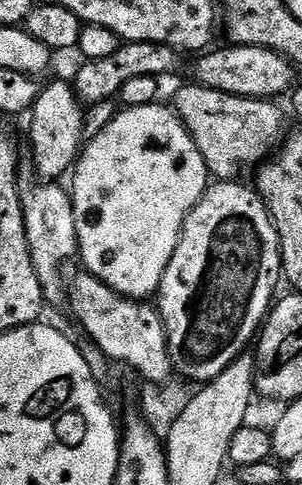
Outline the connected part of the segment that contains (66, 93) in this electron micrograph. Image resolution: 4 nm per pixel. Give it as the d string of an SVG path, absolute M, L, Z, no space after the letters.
M56 80L41 91L32 107L30 138L34 150L34 167L40 178L48 182L57 181L65 171L73 167L84 138L85 111L81 99L68 89L69 83Z

